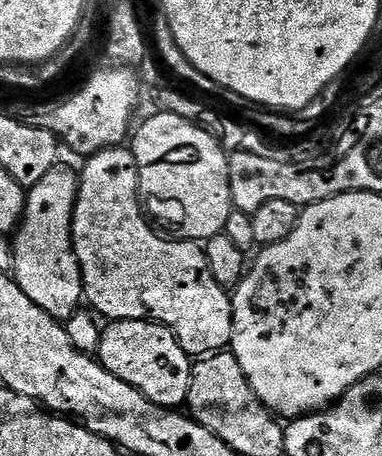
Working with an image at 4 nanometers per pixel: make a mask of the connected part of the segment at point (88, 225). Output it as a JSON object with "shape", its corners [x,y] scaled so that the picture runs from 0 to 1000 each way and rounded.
{"shape":[[[312,320],[230,342],[225,366],[207,377],[202,447],[191,469],[191,553],[212,583],[220,654],[257,693],[277,691],[285,704],[353,700],[364,686],[377,686],[398,706],[442,717],[497,783],[586,770],[610,739],[602,640],[586,638],[573,616],[552,607],[534,548],[513,531],[500,529],[487,542],[442,542],[442,533],[411,533],[411,524],[380,507],[380,489],[369,489],[359,474],[359,445],[348,445],[348,373],[356,366],[346,329]]]}

